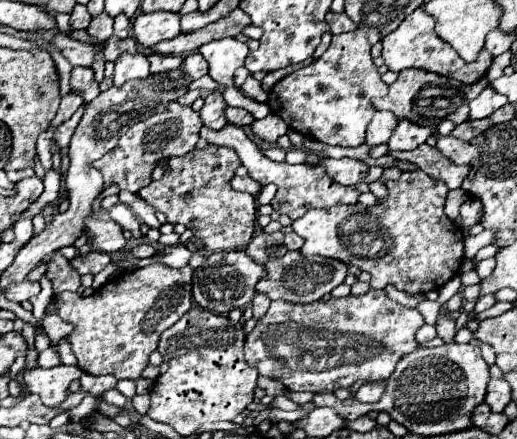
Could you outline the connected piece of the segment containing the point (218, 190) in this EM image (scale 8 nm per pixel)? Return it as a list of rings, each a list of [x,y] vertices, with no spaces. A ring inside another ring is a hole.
[[[208,145],[204,149],[194,149],[188,155],[172,157],[168,161],[170,171],[162,179],[152,181],[148,187],[140,189],[138,195],[148,201],[154,209],[160,209],[168,223],[182,223],[196,229],[194,237],[206,251],[230,251],[242,249],[254,233],[256,219],[256,199],[248,193],[238,193],[230,187],[234,171],[240,167],[236,151],[228,147]],[[190,193],[188,199],[184,195]]]

